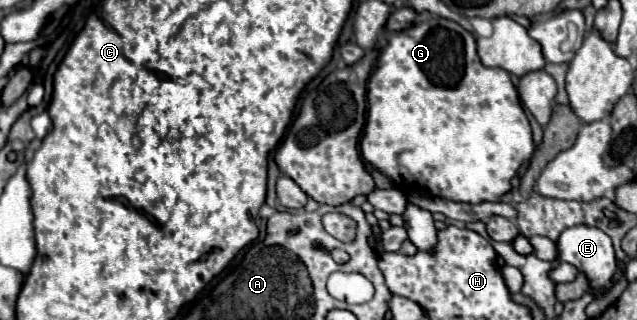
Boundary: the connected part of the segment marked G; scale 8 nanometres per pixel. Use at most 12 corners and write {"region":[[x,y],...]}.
{"region":[[431,16],[369,78],[361,154],[497,202],[533,154],[511,76]]}

